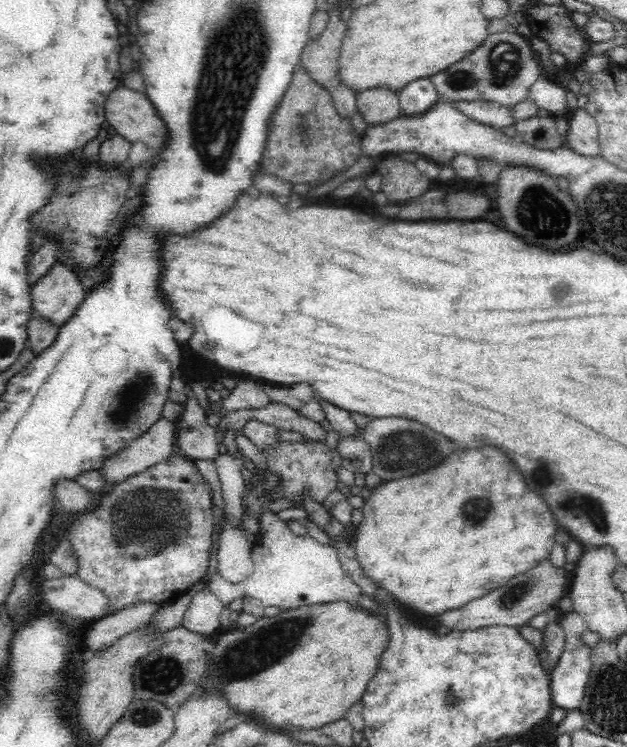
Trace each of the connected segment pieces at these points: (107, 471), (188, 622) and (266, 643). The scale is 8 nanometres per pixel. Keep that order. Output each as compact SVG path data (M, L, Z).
M160 417L148 431L129 440L116 455L109 456L101 464L101 476L106 482L122 482L129 475L168 459L175 434L177 425Z
M209 587L200 589L194 593L192 602L183 616L182 625L188 630L205 635L219 632L222 608L222 603Z
M336 601L288 609L272 617L262 617L250 626L236 626L234 632L220 636L215 644L202 695L224 697L230 710L246 717L256 716L272 724L272 729L320 730L326 724L345 719L348 710L362 700L388 646L389 629L376 616L374 611Z

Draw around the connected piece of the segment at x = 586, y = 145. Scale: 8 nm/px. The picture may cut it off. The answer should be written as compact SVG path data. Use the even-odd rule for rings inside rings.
M580 107L568 117L570 128L567 131L566 144L580 154L593 157L599 154L599 130L597 122L587 110Z

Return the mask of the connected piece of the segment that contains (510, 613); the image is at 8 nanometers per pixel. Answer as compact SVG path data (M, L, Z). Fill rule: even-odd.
M546 557L526 572L513 576L498 590L494 590L486 596L481 596L478 600L468 602L464 608L444 612L444 614L436 616L436 620L440 622L440 625L446 626L450 630L456 629L459 631L487 626L513 626L519 628L537 614L554 606L562 597L565 597L568 586L568 571L564 567L554 567L550 563L549 557Z

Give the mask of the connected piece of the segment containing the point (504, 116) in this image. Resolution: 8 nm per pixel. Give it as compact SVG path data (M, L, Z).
M482 99L475 101L452 101L454 108L463 112L468 118L497 129L516 124L510 114L510 107L502 106L497 102L488 102Z

